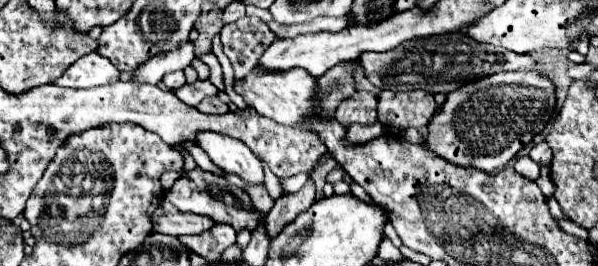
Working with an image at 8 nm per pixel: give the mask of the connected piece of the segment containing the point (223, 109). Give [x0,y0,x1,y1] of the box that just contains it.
[197,97,229,113]

